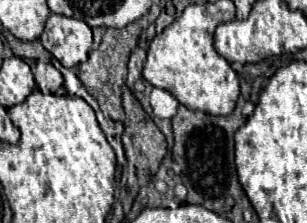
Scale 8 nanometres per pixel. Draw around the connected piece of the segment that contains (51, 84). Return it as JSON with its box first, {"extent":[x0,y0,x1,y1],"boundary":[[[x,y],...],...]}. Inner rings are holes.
{"extent":[32,62,64,94],"boundary":[[[36,62],[32,66],[32,72],[34,72],[34,78],[36,78],[40,92],[44,92],[44,94],[54,94],[64,84],[62,74],[50,62]]]}

